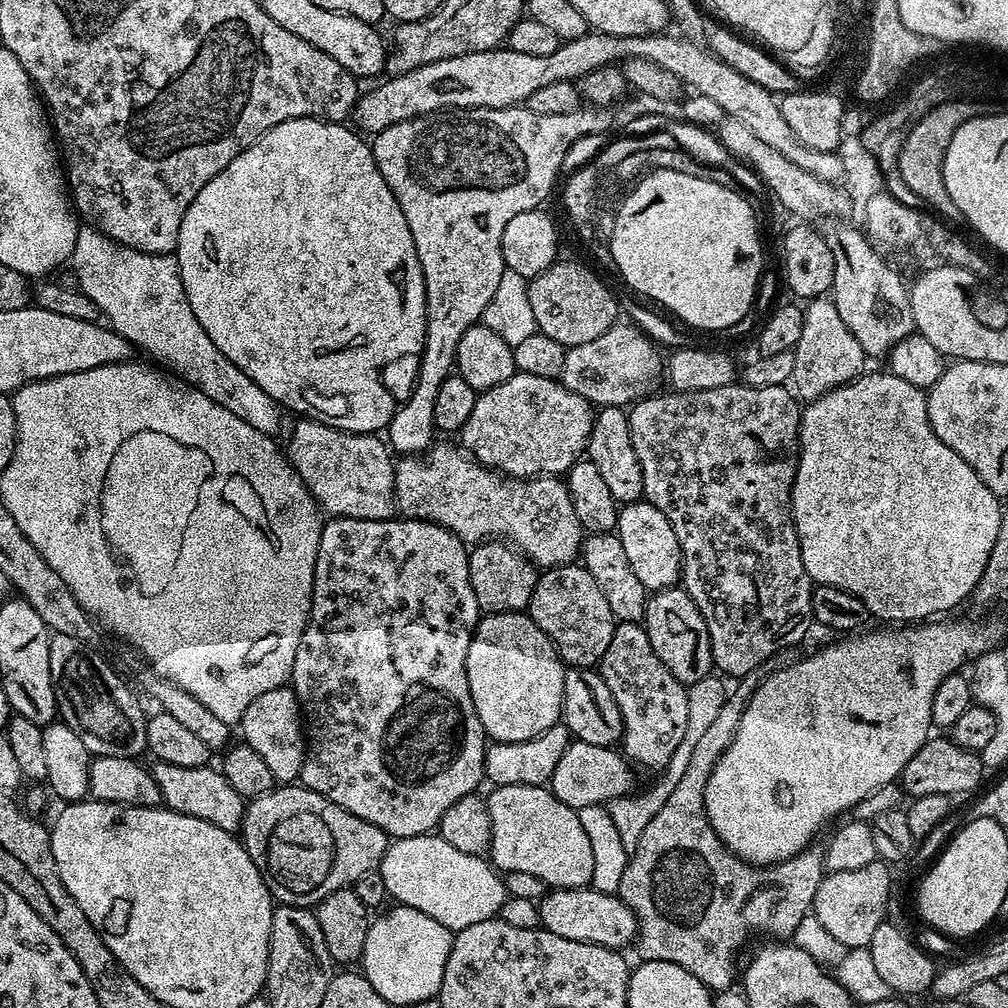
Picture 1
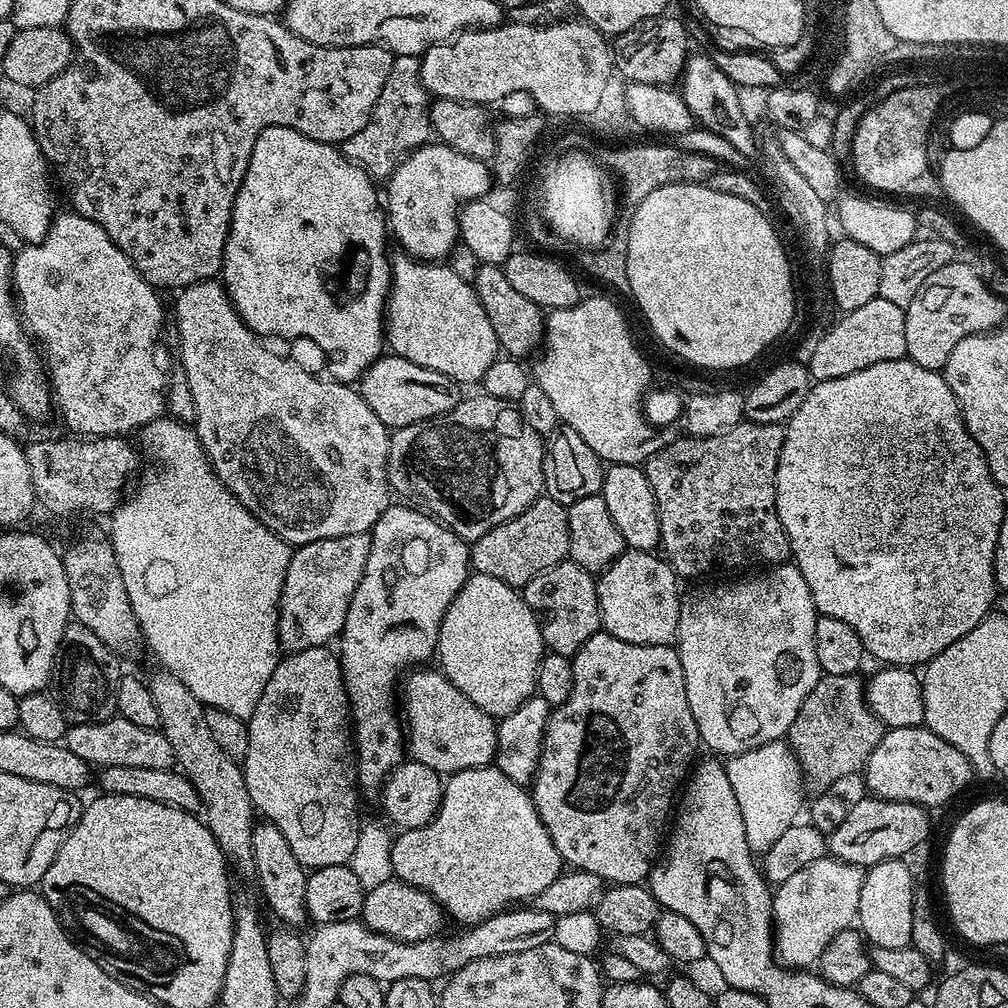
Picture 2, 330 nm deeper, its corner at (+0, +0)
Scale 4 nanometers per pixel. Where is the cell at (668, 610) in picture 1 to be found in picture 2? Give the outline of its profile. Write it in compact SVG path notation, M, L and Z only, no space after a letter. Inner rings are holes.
M625 550L596 580L601 629L622 642L672 644L677 639L681 581L667 559L656 555L655 551Z

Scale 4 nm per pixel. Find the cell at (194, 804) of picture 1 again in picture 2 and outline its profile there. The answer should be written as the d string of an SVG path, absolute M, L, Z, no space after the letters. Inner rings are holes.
M118 714L111 720L103 720L97 724L71 725L64 734L62 744L74 754L78 754L78 758L82 758L89 766L100 768L142 766L146 770L171 769L176 759L163 732L154 728L139 728L134 726L134 722L126 722L126 718Z

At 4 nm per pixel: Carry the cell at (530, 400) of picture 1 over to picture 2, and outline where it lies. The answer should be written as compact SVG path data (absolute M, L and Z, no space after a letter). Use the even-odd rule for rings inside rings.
M477 394L477 396L470 397L469 400L468 397L461 399L460 404L454 406L454 410L450 410L445 416L435 416L429 420L423 420L417 424L406 426L405 428L395 429L391 433L388 441L388 479L390 481L390 488L393 493L413 492L424 503L421 504L423 511L435 516L440 523L446 525L454 534L461 536L465 542L474 542L478 538L482 538L482 534L494 530L494 526L498 526L502 522L514 518L518 514L522 514L535 500L540 499L544 492L545 443L545 437L539 436L534 430L530 430L530 426L526 426L519 407L513 401Z

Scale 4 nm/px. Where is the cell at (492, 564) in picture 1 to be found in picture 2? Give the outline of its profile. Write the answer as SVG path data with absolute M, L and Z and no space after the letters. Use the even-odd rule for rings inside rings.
M544 494L525 512L494 526L494 530L474 541L470 548L470 564L476 572L498 578L498 582L506 582L520 590L535 576L550 570L550 566L558 566L569 559L569 546L568 509Z

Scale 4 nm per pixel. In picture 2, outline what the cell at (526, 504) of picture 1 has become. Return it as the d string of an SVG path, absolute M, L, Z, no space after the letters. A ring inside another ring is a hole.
M366 532L346 534L302 544L293 551L280 595L278 638L285 653L331 645L344 631L346 610L350 610L350 598L364 577L371 541Z

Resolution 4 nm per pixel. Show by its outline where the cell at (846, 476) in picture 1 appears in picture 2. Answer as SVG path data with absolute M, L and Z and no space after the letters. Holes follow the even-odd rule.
M891 360L890 362L878 362L874 366L866 366L866 370L858 370L854 374L846 374L846 378L830 378L829 380L817 380L813 383L812 389L806 394L802 406L798 406L798 410L794 410L794 414L786 421L784 430L784 441L782 442L782 450L778 458L778 466L776 467L776 509L778 510L778 518L782 522L782 526L788 535L788 546L790 549L791 559L794 561L796 569L802 574L802 578L806 578L806 586L810 586L810 598L814 598L814 606L817 613L830 618L839 618L841 622L846 622L846 626L850 626L854 630L854 634L858 634L858 638L862 642L865 653L869 657L872 656L884 666L919 666L927 665L938 654L942 654L942 650L949 648L954 642L958 642L966 634L970 634L970 630L974 630L974 626L978 626L978 622L982 622L984 617L989 615L992 604L992 595L997 595L996 586L996 547L998 546L998 538L1000 537L1000 523L1006 518L1004 512L1004 496L999 484L990 474L988 469L988 460L984 457L984 451L978 446L978 442L974 442L974 438L969 434L964 419L960 417L960 407L954 398L954 394L950 390L950 386L944 380L943 375L937 370L926 370L922 366L918 366L913 360Z

